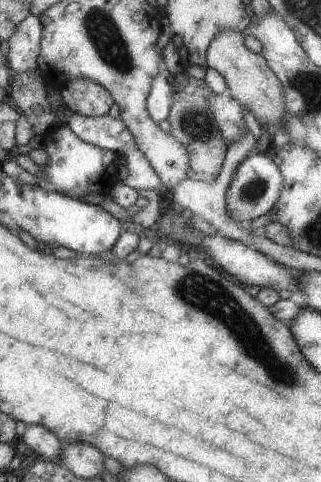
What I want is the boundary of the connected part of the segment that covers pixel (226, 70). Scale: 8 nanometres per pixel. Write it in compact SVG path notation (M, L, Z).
M224 29L212 39L206 52L207 68L220 73L226 83L227 95L238 104L244 105L254 116L262 129L274 136L280 132L280 119L284 118L283 85L259 54L254 54L243 44L244 35L234 29Z

